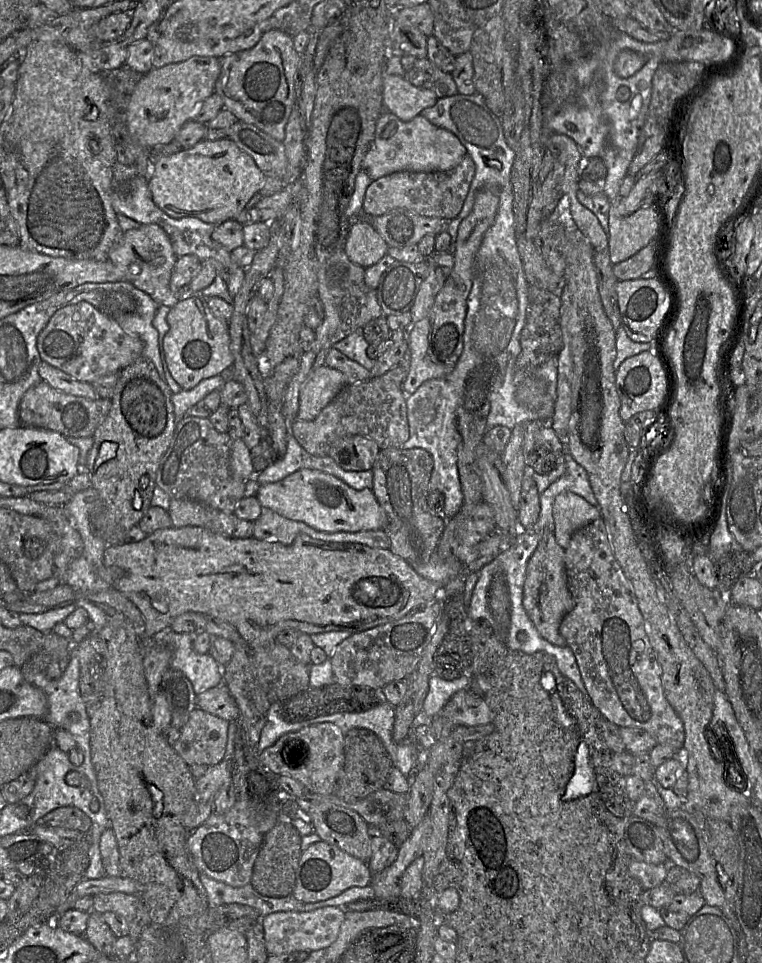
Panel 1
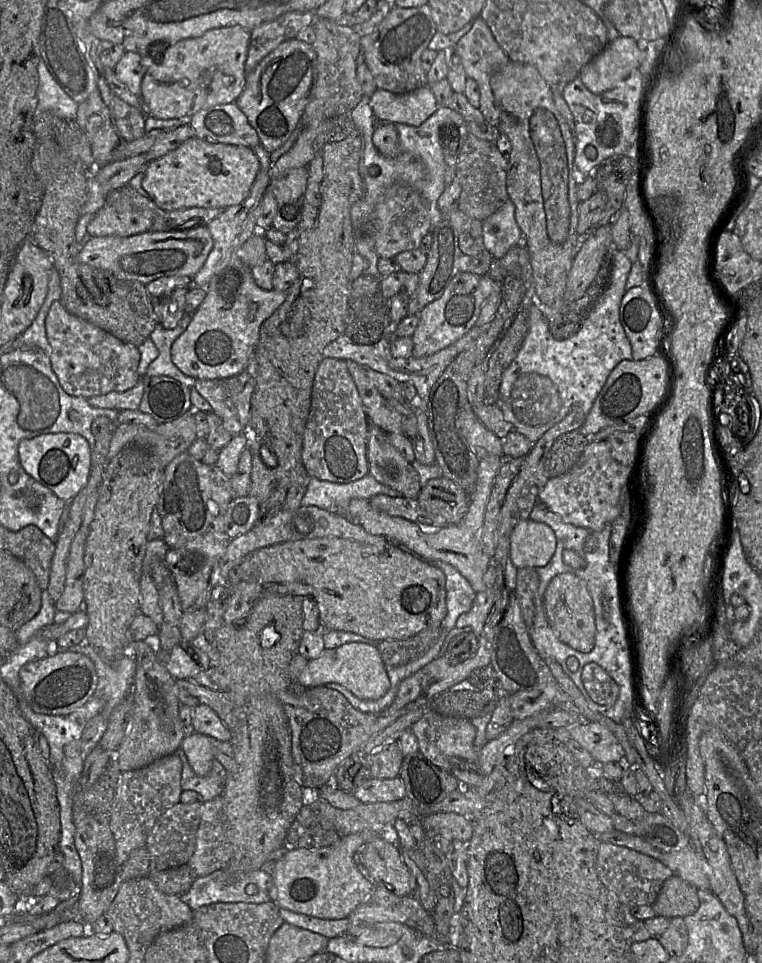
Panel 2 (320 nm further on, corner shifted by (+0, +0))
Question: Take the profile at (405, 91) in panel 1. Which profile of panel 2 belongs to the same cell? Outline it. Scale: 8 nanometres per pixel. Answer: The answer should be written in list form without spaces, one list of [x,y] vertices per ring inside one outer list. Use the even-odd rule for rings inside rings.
[[[426,85],[407,94],[394,94],[377,89],[369,106],[378,122],[419,126],[439,107],[434,94]]]

